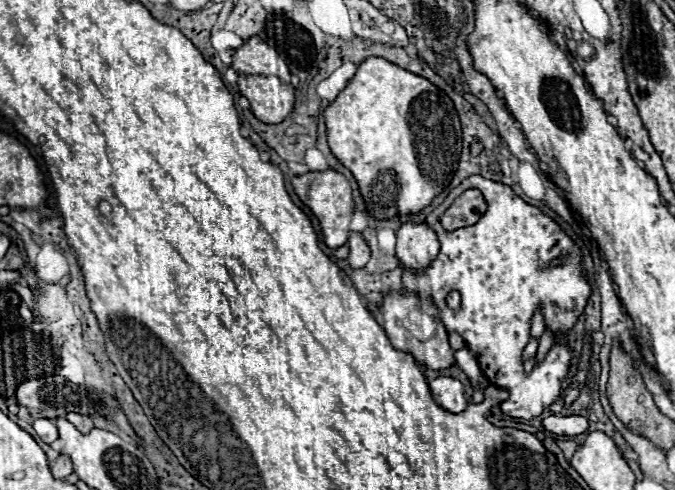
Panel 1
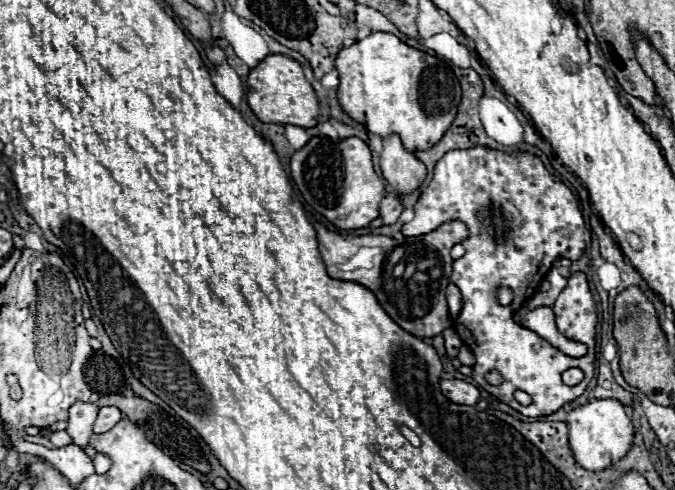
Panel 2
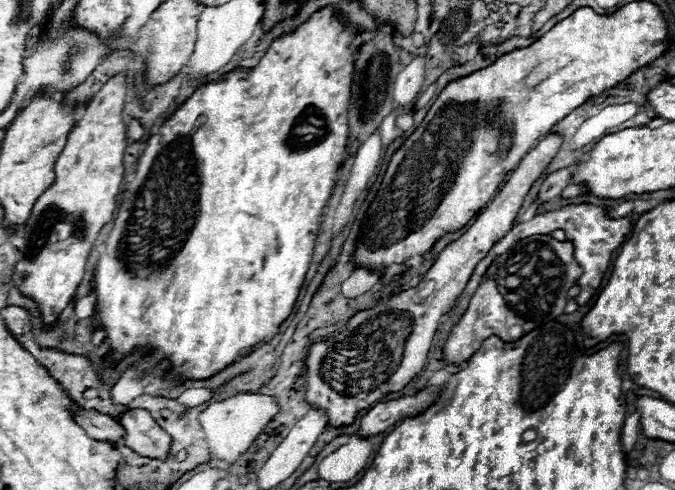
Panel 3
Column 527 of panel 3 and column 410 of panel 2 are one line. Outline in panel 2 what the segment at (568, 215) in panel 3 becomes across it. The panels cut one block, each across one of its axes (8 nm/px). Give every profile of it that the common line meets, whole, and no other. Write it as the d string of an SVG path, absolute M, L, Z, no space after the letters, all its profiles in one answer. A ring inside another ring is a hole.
M486 148L454 150L446 152L436 168L428 188L422 190L412 222L402 226L404 236L418 236L432 232L446 220L464 220L470 234L464 240L466 254L454 260L452 282L462 292L462 310L456 320L456 332L462 342L476 356L472 378L500 402L512 406L524 416L548 416L560 410L564 404L576 400L588 386L595 370L596 304L582 272L568 278L568 286L554 302L556 328L562 336L588 346L586 356L572 358L554 346L496 346L496 344L550 344L536 332L522 328L514 322L514 312L536 292L538 284L548 276L554 260L568 258L580 260L586 246L590 244L590 232L586 230L582 212L576 196L544 168L544 164L528 152L498 152ZM494 202L494 210L506 220L504 236L490 236L488 212ZM508 260L508 266L506 266ZM504 262L504 264L502 264ZM512 264L512 266L510 266ZM498 286L514 290L510 306L500 306L494 298ZM550 360L550 362L546 362ZM568 368L582 368L584 380L578 386L562 384L562 372ZM488 370L498 370L504 378L502 386L492 386L484 380ZM524 390L532 396L532 404L526 408L514 400L514 392Z

